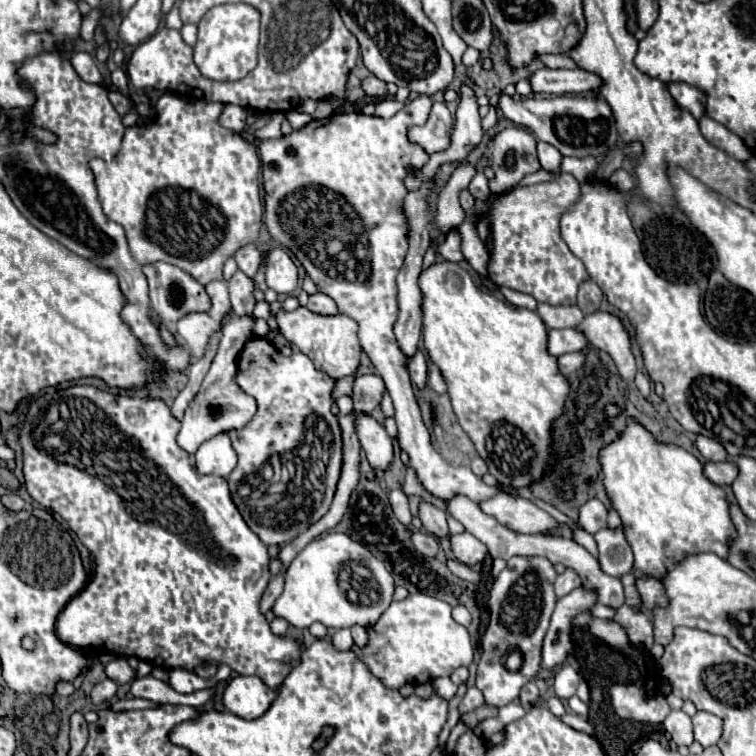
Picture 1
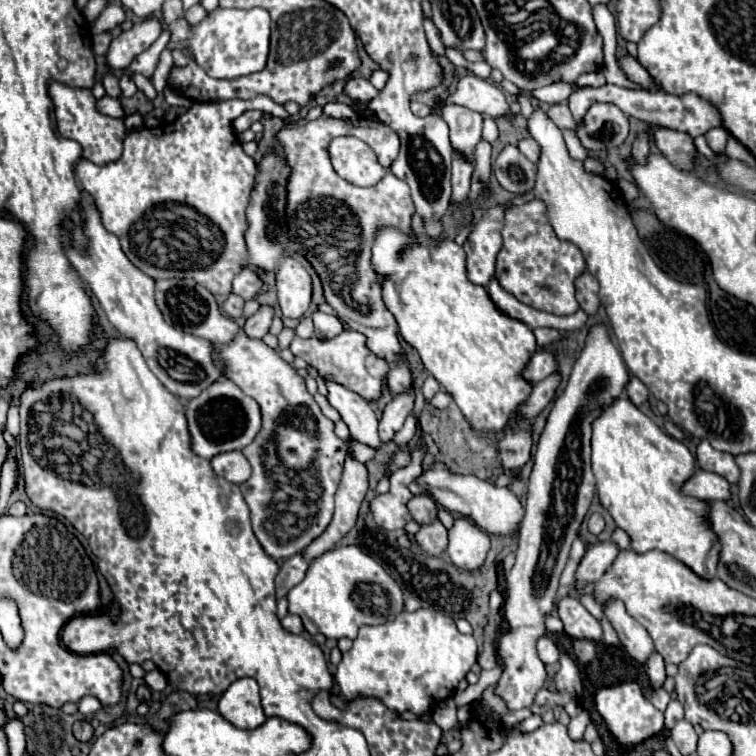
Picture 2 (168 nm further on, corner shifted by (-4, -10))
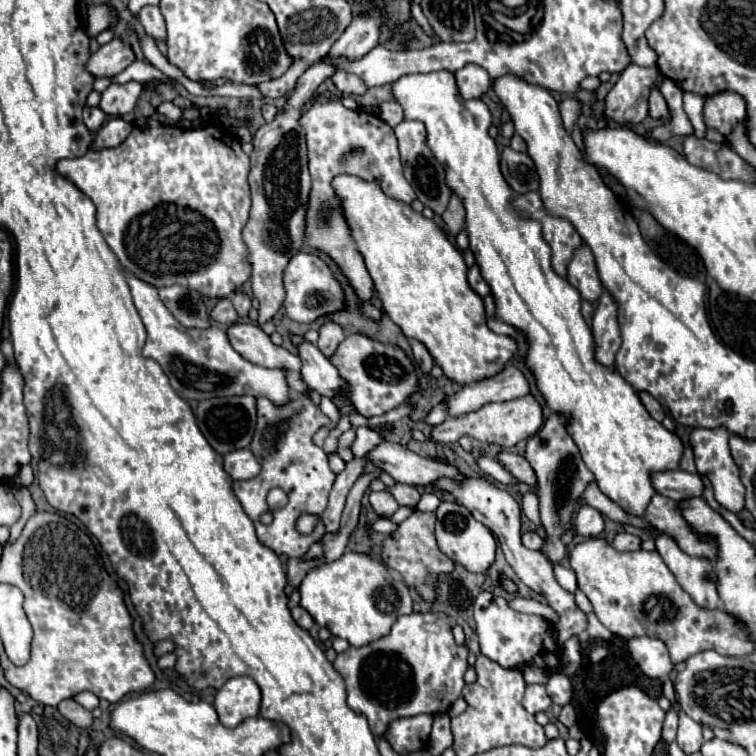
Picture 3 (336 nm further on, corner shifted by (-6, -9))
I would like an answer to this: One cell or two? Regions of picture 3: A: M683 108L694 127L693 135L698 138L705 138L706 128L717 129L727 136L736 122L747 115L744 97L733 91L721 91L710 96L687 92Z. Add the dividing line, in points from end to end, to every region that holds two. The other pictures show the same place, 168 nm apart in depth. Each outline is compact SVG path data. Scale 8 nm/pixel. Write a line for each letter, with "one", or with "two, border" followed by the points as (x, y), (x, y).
A: two, border (705, 96), (702, 117), (707, 127)

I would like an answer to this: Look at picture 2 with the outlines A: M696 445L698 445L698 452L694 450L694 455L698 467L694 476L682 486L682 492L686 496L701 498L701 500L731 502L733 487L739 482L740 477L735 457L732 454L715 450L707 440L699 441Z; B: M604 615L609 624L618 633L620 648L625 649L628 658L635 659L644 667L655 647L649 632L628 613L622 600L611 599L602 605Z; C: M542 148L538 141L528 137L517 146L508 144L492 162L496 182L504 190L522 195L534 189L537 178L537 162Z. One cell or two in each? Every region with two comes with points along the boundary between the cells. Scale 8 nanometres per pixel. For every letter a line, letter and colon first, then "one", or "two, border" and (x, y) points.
A: two, border (698, 466), (723, 476), (733, 486)
B: one
C: two, border (517, 145), (531, 161), (536, 163)

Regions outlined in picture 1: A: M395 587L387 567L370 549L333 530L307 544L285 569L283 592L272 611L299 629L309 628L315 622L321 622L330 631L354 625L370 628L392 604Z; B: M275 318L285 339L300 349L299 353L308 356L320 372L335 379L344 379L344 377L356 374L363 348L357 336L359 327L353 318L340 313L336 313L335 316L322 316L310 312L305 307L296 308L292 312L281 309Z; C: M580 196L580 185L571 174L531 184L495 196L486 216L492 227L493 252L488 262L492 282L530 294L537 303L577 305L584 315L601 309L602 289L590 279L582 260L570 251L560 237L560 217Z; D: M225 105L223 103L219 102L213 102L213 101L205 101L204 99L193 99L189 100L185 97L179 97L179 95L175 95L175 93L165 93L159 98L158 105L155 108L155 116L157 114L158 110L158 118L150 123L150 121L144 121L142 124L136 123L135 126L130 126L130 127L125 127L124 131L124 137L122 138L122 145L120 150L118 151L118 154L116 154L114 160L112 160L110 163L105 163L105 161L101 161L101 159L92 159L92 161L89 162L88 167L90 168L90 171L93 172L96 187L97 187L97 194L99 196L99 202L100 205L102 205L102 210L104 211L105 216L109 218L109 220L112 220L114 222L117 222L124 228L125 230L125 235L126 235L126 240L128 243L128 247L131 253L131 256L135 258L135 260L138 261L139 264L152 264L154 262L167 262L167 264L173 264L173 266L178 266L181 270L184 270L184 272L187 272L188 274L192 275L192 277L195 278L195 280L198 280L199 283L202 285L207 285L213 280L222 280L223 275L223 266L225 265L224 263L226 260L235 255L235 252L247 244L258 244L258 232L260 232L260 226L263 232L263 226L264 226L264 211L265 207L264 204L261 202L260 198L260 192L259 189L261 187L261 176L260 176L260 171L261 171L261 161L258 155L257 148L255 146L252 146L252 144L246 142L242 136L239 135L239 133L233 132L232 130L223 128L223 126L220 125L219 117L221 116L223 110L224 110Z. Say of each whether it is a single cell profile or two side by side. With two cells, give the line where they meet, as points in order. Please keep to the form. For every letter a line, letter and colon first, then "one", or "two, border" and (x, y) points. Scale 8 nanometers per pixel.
A: one
B: one
C: two, border (589, 279), (585, 279), (578, 285), (576, 291), (577, 304)
D: one

